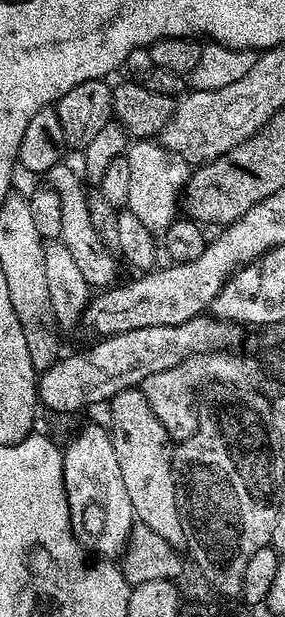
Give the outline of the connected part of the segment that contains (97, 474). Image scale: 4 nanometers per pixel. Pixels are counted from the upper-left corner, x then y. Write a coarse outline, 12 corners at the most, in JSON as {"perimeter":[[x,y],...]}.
{"perimeter":[[105,427],[63,451],[73,534],[119,559],[136,522]]}

